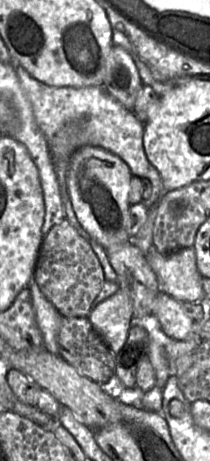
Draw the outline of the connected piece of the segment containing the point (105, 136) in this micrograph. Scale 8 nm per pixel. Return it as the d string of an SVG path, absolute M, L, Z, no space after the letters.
M16 66L16 72L31 103L35 121L47 140L66 123L78 124L81 145L109 150L127 164L133 176L147 178L151 184L150 201L157 204L164 194L163 182L159 172L146 157L143 147L144 125L132 111L118 102L104 86L56 87L35 79L22 66Z

